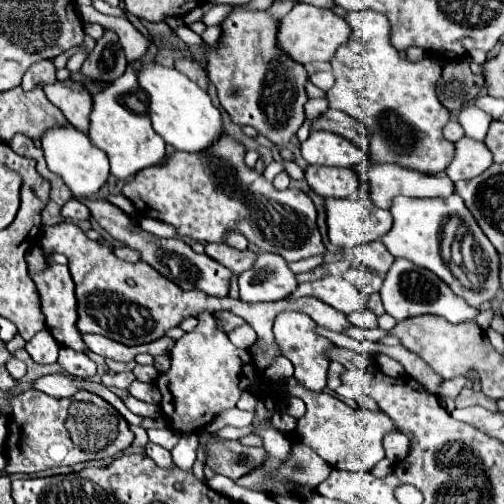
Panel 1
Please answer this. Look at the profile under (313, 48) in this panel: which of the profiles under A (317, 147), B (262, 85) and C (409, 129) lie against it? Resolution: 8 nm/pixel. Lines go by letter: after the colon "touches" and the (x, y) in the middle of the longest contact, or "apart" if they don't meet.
A: apart
B: touches (282, 49)
C: touches (339, 46)

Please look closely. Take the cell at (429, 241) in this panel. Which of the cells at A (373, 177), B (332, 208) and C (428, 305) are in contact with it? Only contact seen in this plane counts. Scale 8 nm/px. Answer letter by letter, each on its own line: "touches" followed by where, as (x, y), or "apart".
A: touches (418, 197)
B: touches (391, 224)
C: touches (440, 278)

